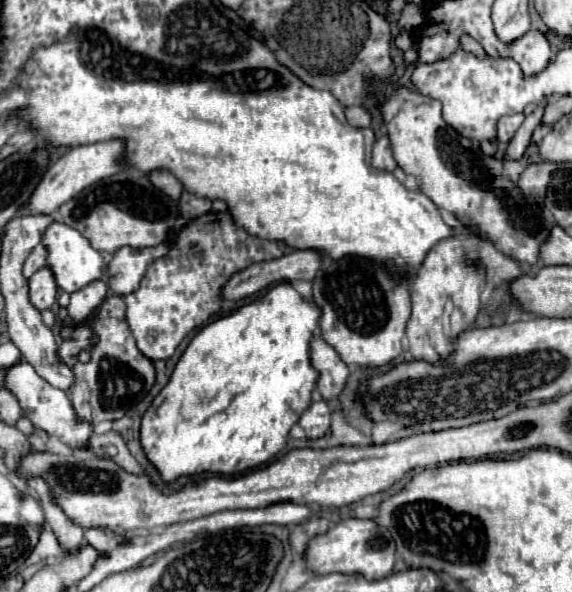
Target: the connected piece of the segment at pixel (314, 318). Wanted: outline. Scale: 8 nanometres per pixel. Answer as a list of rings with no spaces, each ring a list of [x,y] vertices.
[[[279,282],[277,286],[273,286],[265,296],[261,296],[259,300],[253,300],[237,310],[233,310],[227,316],[217,318],[215,322],[209,322],[207,326],[203,326],[193,340],[189,342],[189,346],[185,348],[185,352],[181,354],[167,386],[157,394],[157,398],[153,400],[151,408],[147,408],[143,422],[141,422],[141,444],[143,450],[147,454],[147,458],[151,460],[151,464],[159,470],[161,478],[165,482],[173,482],[179,476],[195,476],[201,472],[211,472],[211,474],[237,474],[243,470],[251,470],[257,468],[265,462],[269,462],[275,454],[279,454],[285,444],[287,444],[287,434],[291,430],[291,426],[301,418],[301,414],[307,410],[307,406],[311,404],[311,392],[317,386],[319,380],[319,372],[313,368],[311,364],[311,340],[319,328],[319,318],[321,318],[321,308],[313,302],[313,300],[305,300],[289,282]]]

